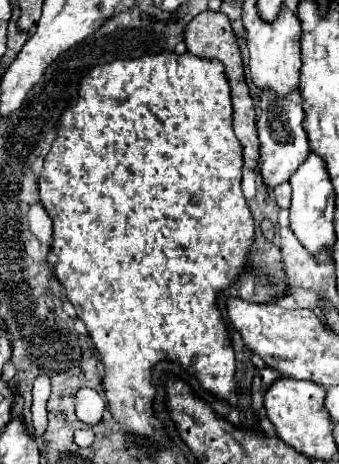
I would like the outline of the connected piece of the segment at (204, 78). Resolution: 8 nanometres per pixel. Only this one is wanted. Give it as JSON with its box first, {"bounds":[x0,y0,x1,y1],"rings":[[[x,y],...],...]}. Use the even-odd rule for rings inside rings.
{"bounds":[38,51,254,441],"rings":[[[162,51],[158,55],[154,53],[138,59],[116,59],[112,63],[92,67],[90,73],[86,73],[86,77],[82,79],[78,97],[70,99],[70,105],[66,105],[62,117],[58,117],[56,139],[46,155],[42,177],[38,179],[40,203],[44,205],[46,213],[54,223],[52,247],[50,247],[50,251],[58,257],[54,273],[66,291],[66,299],[74,305],[78,319],[84,321],[94,341],[94,347],[100,353],[100,361],[104,365],[104,377],[102,377],[104,395],[108,399],[112,415],[124,425],[124,431],[142,433],[156,441],[166,439],[164,433],[154,435],[154,431],[158,431],[162,423],[152,417],[152,399],[156,391],[150,381],[150,369],[160,359],[176,361],[178,365],[188,369],[190,375],[194,375],[204,389],[222,399],[230,399],[234,395],[236,387],[234,351],[230,347],[222,315],[216,307],[216,293],[234,283],[236,277],[244,271],[246,255],[254,239],[254,217],[240,189],[240,179],[242,179],[240,169],[242,169],[242,145],[232,131],[230,87],[224,77],[224,65],[218,59],[204,59],[188,51],[182,55],[174,51]]]}

